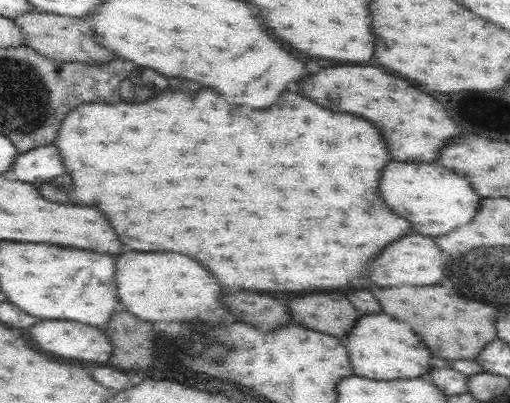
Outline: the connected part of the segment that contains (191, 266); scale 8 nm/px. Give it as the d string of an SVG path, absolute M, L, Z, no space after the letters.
M124 252L116 266L116 274L118 274L118 282L116 282L116 296L120 300L120 304L134 314L140 320L150 323L164 320L164 322L214 322L214 320L222 320L222 316L226 316L226 312L222 310L222 306L218 304L218 282L214 282L214 278L194 260L182 256L182 254L172 254L172 252Z

